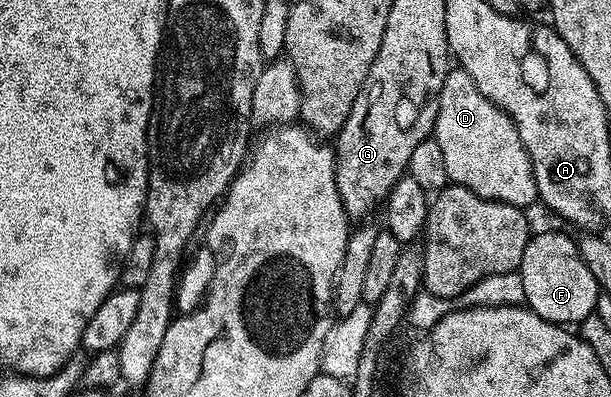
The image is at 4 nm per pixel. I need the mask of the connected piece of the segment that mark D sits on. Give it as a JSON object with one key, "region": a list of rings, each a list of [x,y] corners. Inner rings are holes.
{"region":[[[460,67],[451,68],[438,100],[438,114],[432,134],[444,154],[450,181],[471,189],[489,201],[527,207],[539,200],[534,167],[514,120],[494,105],[472,83],[472,75]]]}

